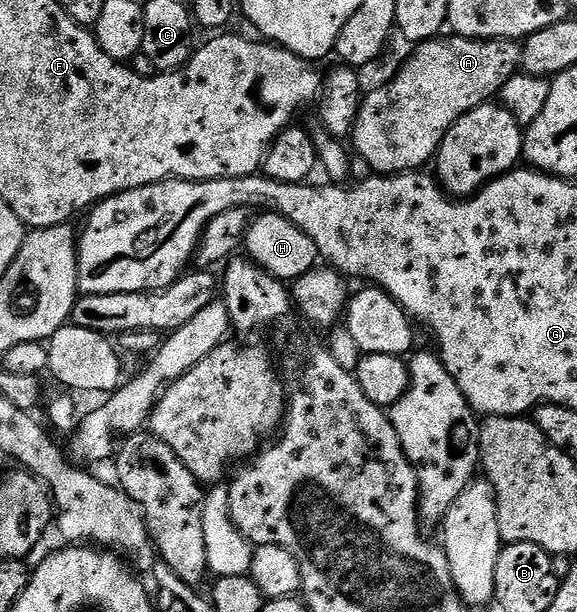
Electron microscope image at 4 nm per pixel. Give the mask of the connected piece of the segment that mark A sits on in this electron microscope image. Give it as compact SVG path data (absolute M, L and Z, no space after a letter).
M456 34L447 38L436 37L428 43L418 44L414 48L415 56L384 87L366 92L355 119L353 144L360 157L372 167L372 172L398 175L426 168L426 163L438 156L439 146L451 126L474 107L494 100L505 81L520 70L523 48L514 39L465 39Z

